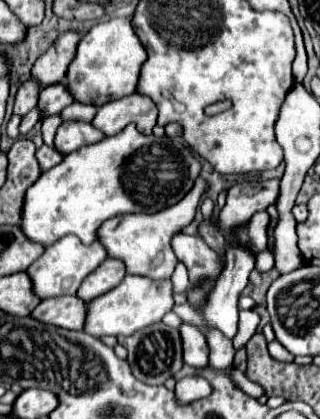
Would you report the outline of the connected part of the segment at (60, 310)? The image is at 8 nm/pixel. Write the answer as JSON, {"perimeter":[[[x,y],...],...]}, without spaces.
{"perimeter":[[[75,295],[67,297],[51,297],[47,301],[41,301],[33,313],[37,321],[57,325],[63,329],[75,329],[81,331],[87,317],[87,301]]]}

